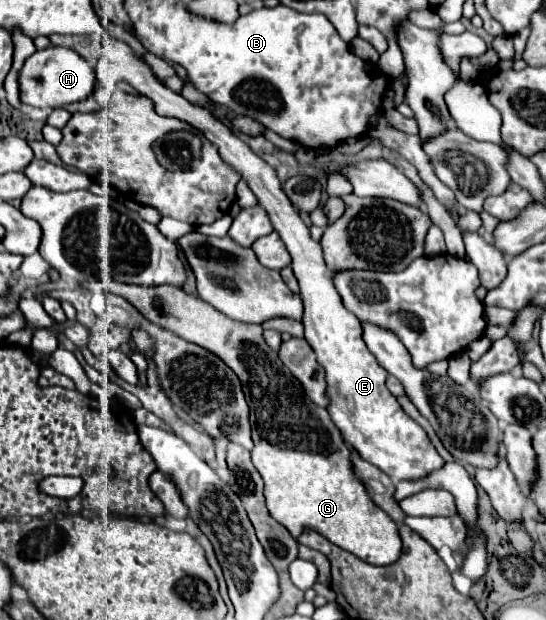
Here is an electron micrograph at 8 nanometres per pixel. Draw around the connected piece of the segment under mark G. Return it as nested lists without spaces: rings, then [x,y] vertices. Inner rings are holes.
[[[305,401],[297,405],[297,409],[281,409],[281,419],[265,419],[263,425],[269,431],[255,431],[253,433],[253,451],[251,459],[255,469],[261,473],[265,481],[265,499],[267,509],[285,529],[289,529],[291,537],[299,537],[305,527],[321,533],[337,547],[359,555],[363,561],[371,565],[391,565],[401,555],[401,539],[397,531],[397,523],[381,511],[365,493],[365,487],[355,479],[349,461],[349,447],[341,439],[339,429],[333,425],[327,409],[311,405]]]

